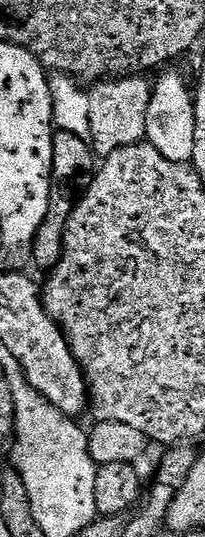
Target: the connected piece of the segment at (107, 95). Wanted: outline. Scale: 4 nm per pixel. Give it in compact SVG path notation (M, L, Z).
M144 76L114 77L96 82L88 90L89 102L91 103L91 131L88 140L91 142L93 152L98 158L109 157L115 151L119 151L128 145L139 145L146 140L147 131L147 107L151 107L151 95L153 85L144 81Z

